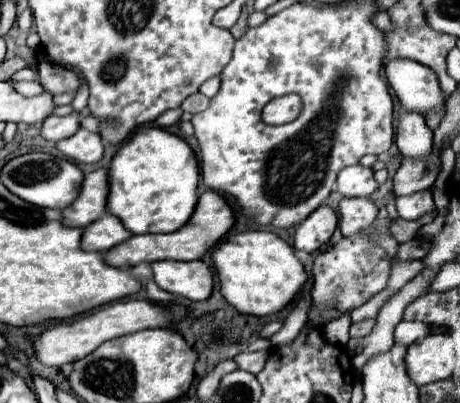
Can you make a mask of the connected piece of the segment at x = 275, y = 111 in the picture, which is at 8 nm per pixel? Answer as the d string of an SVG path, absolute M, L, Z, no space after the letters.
M290 94L290 96L282 96L278 100L272 100L262 112L262 122L270 124L270 126L280 126L280 124L288 124L292 120L298 118L302 110L302 102L298 96Z

